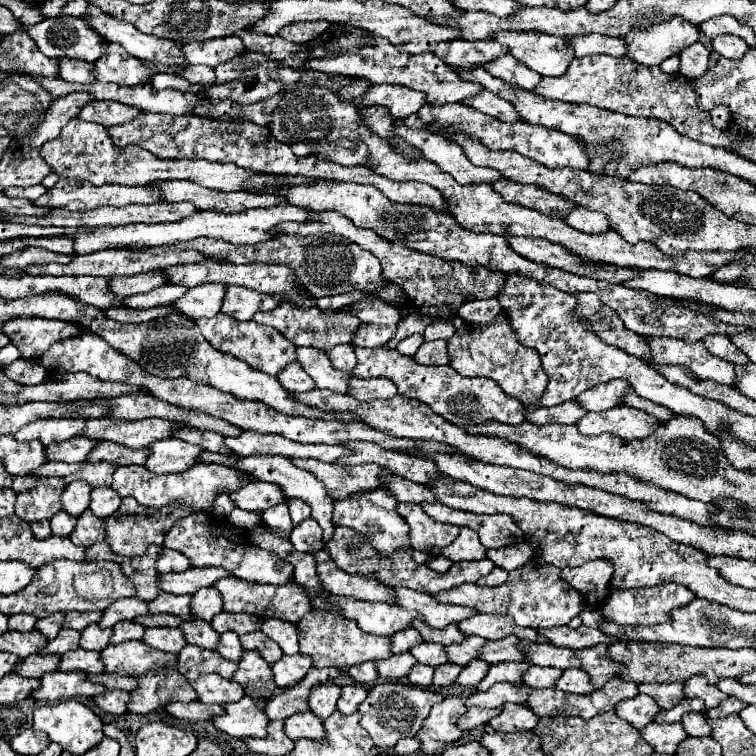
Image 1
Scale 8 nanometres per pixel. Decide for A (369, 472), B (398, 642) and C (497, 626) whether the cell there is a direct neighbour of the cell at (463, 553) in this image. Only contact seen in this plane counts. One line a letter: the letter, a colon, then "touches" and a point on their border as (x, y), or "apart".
A: apart
B: apart
C: apart

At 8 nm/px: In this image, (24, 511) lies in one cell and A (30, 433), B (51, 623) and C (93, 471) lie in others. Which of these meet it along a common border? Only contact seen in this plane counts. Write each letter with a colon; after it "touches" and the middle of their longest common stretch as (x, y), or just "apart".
A: apart
B: apart
C: touches (54, 477)

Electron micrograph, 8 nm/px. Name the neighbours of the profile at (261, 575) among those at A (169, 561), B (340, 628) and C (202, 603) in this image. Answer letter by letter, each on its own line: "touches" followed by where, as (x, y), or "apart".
A: touches (180, 552)
B: apart
C: apart

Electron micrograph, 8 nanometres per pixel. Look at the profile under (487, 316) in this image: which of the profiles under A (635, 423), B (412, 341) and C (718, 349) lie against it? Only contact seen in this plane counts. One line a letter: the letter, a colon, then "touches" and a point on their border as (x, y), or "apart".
A: apart
B: apart
C: apart

